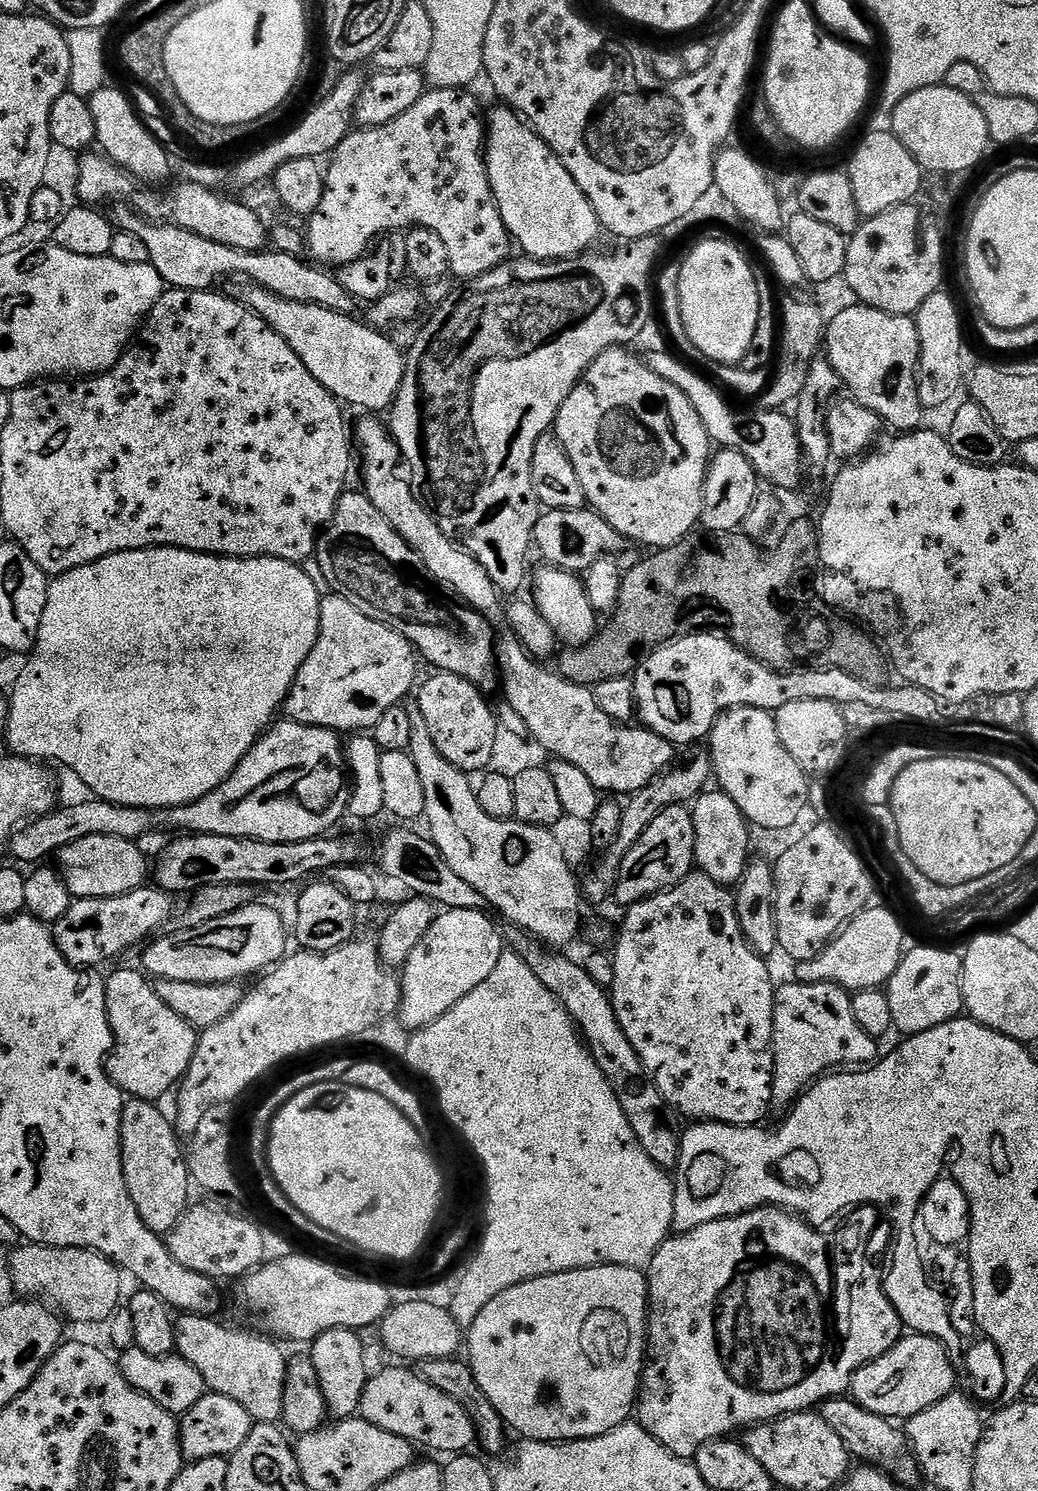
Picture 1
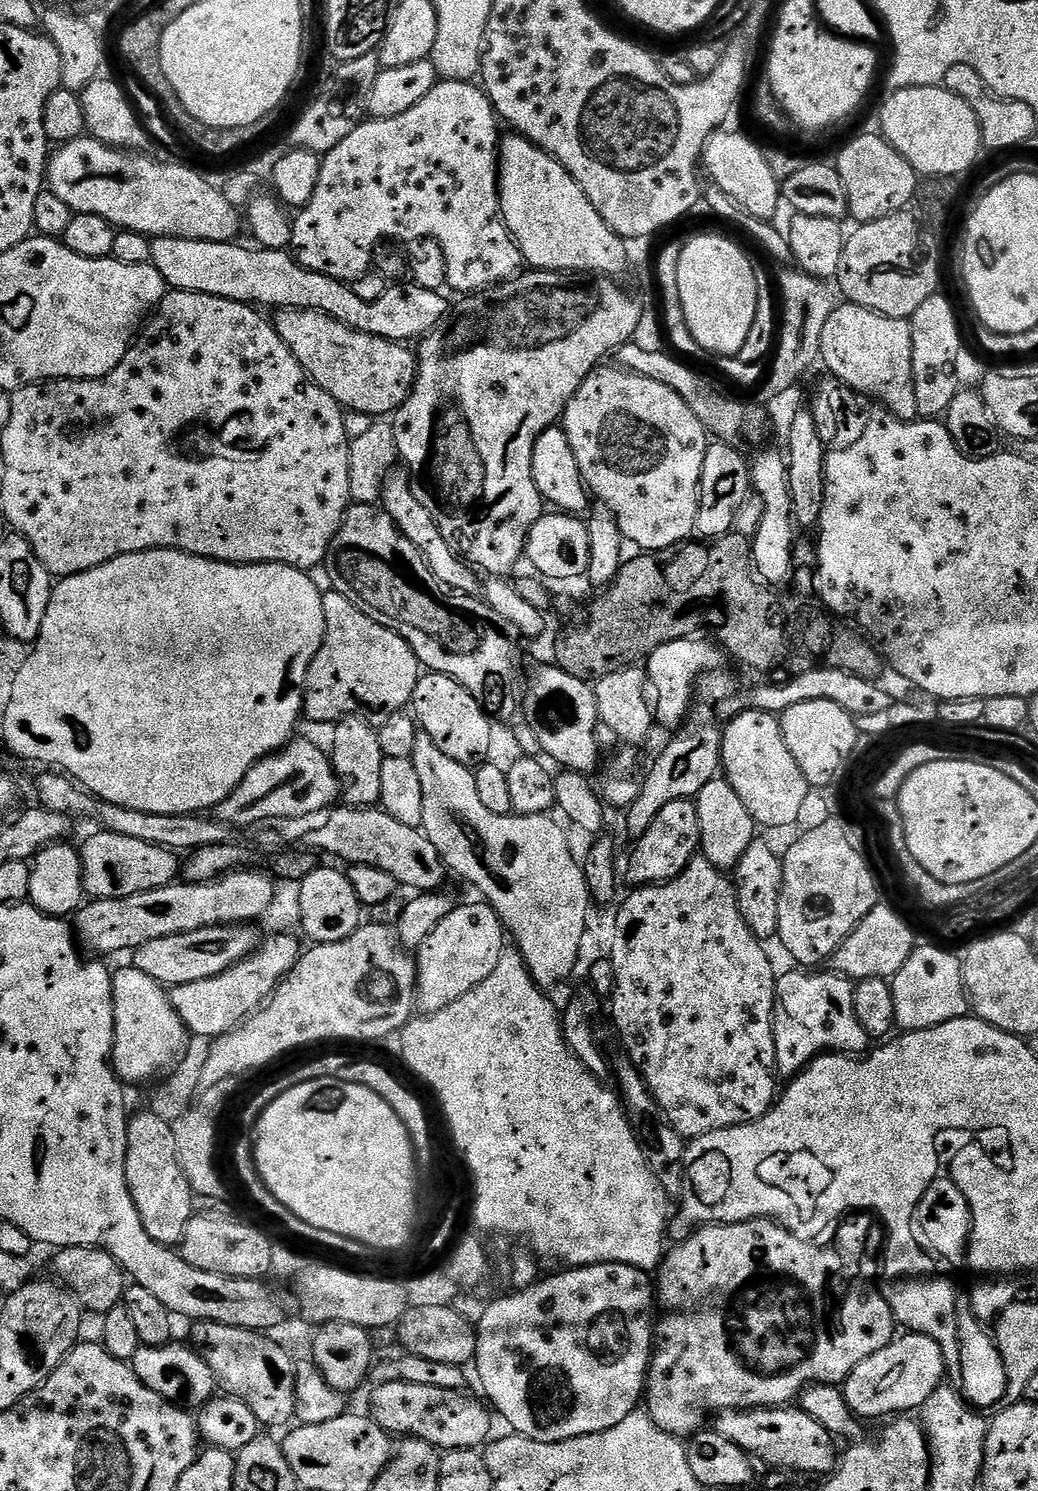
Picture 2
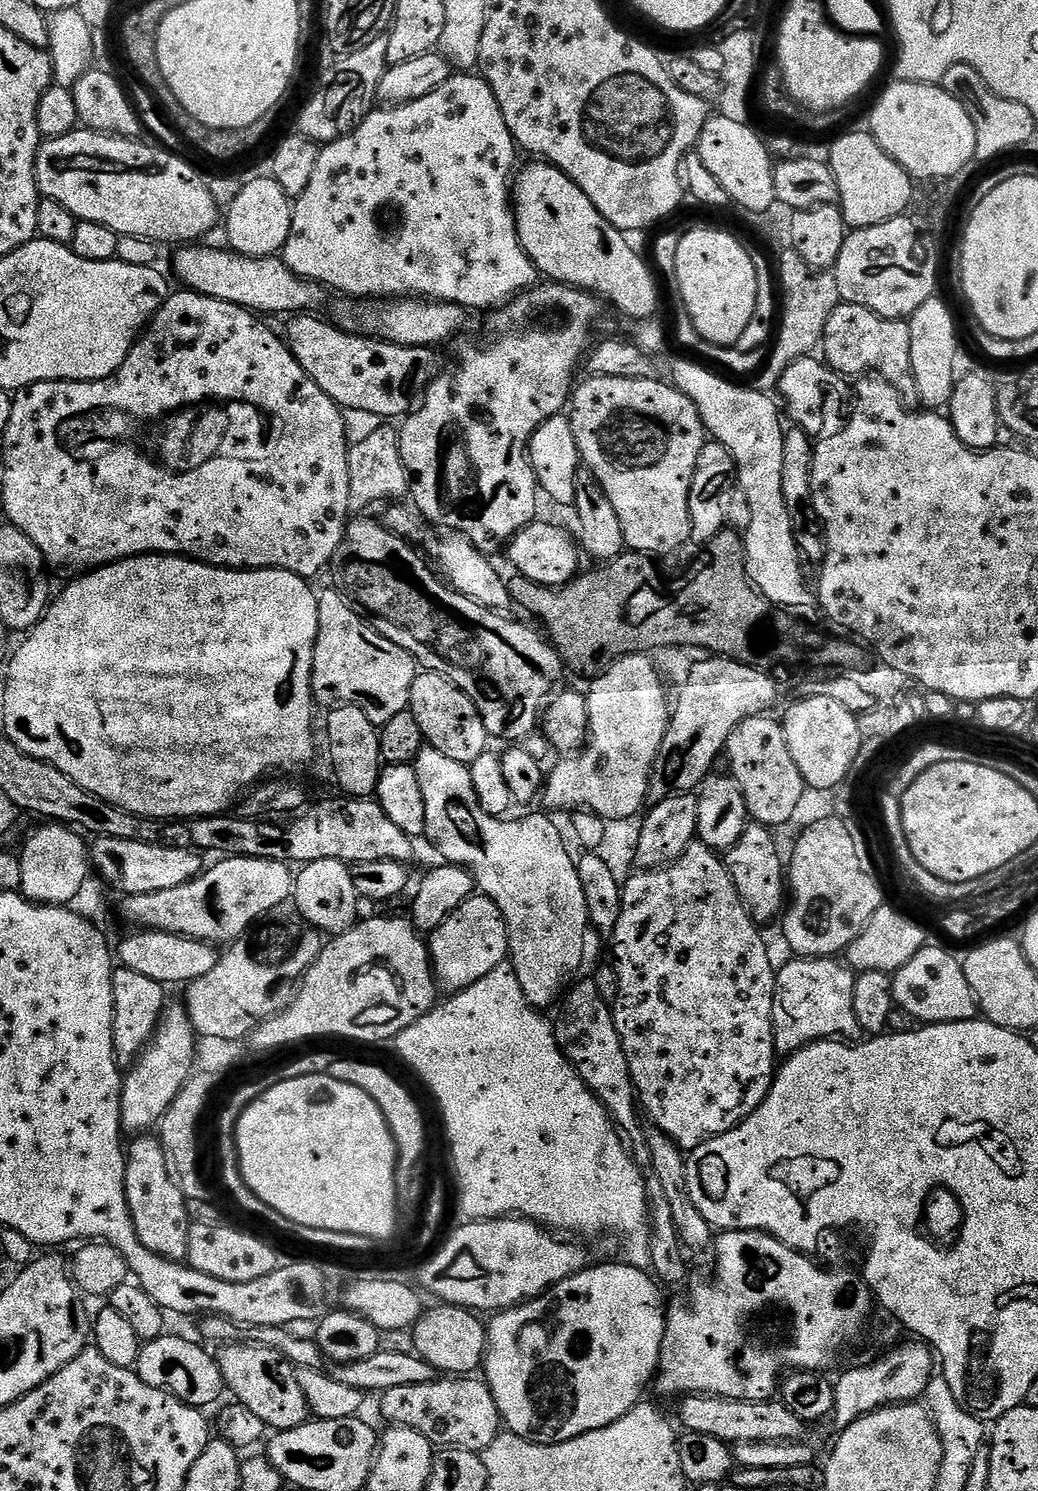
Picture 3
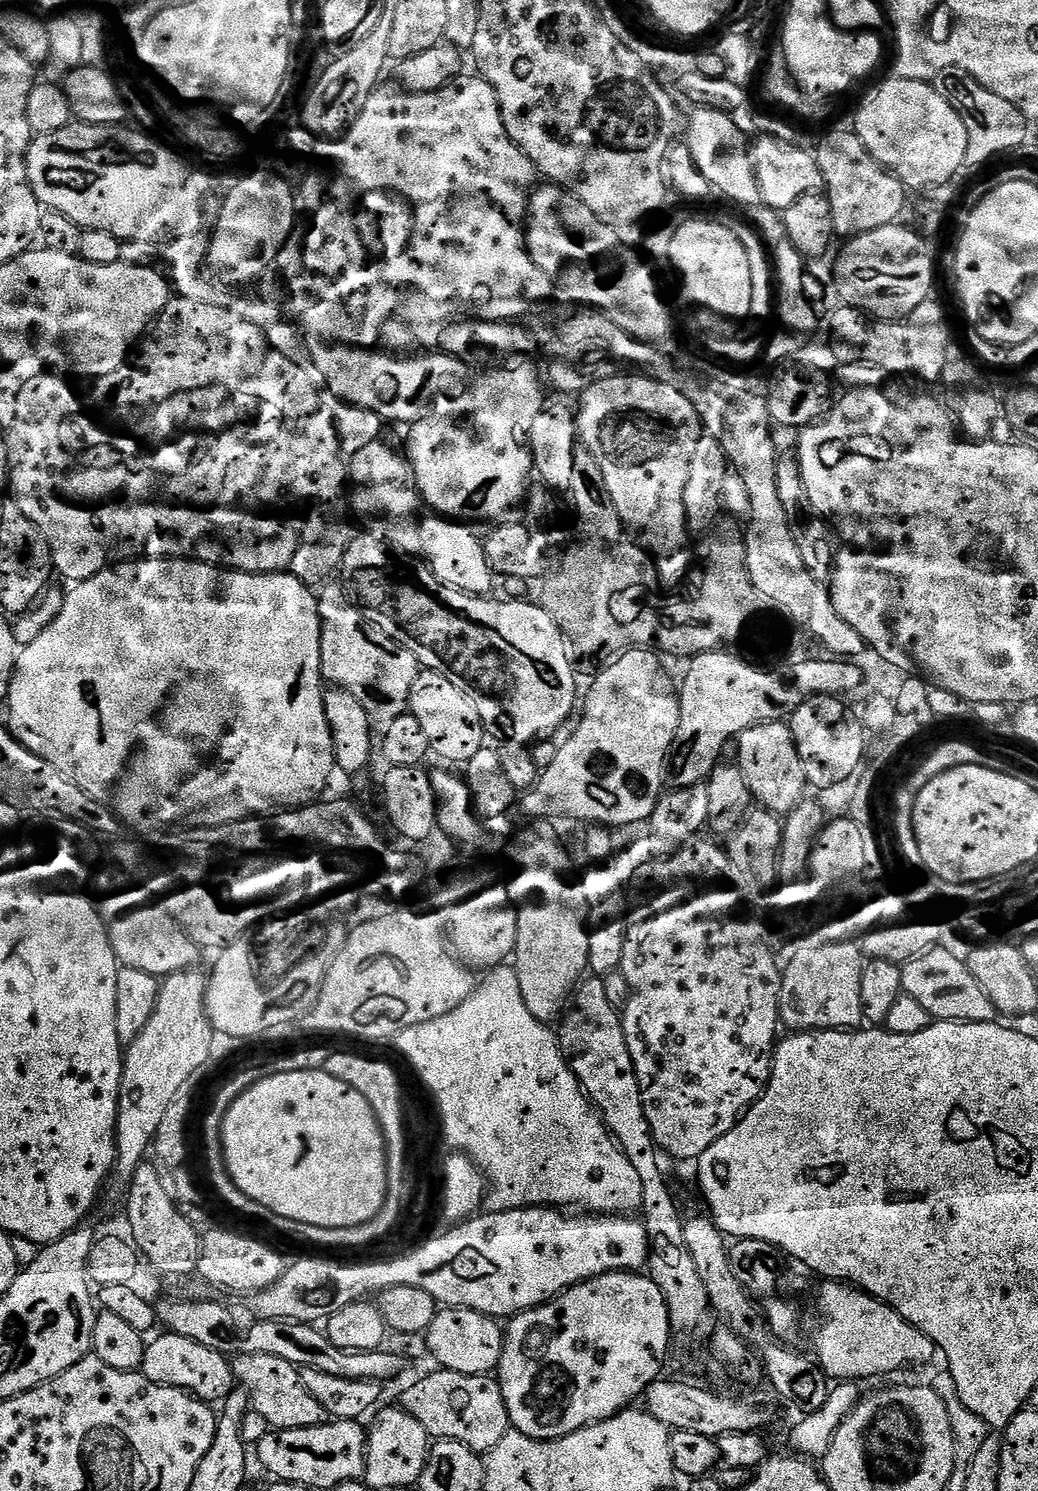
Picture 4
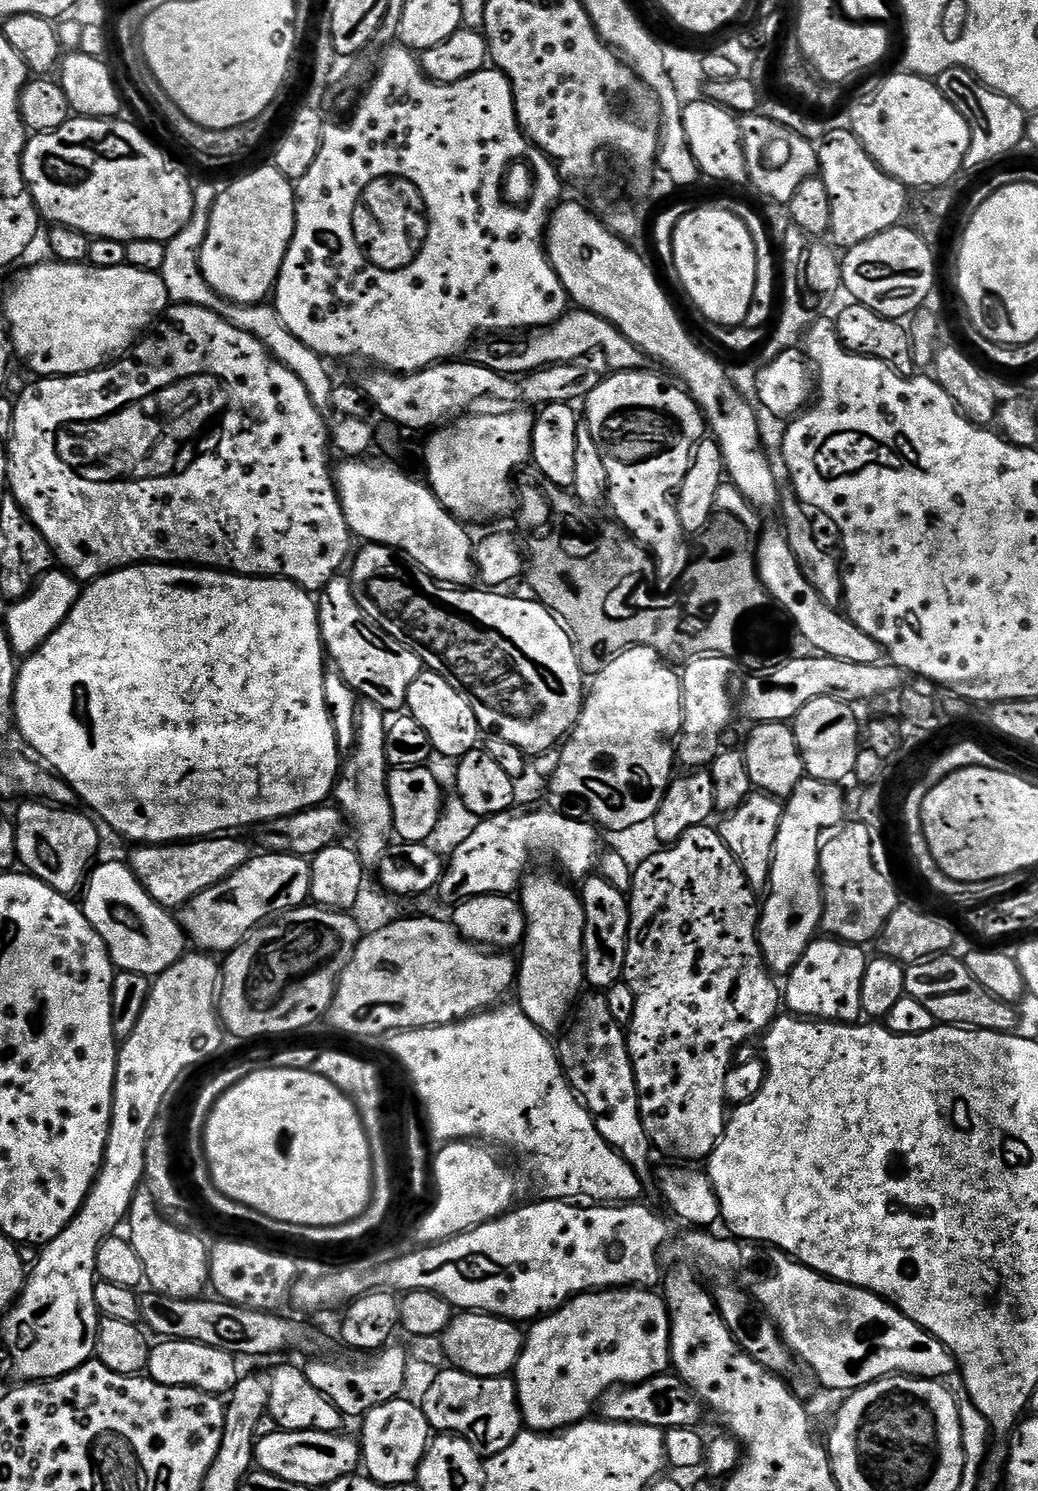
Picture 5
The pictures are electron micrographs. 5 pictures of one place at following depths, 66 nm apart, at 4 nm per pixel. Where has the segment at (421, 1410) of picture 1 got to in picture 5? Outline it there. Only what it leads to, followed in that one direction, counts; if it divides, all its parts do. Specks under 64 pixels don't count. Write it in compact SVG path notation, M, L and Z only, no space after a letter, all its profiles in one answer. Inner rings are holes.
M440 1370L424 1392L422 1407L428 1424L440 1434L460 1436L475 1444L481 1457L502 1454L522 1431L520 1403L516 1397L516 1381L495 1376L482 1378L459 1370Z

